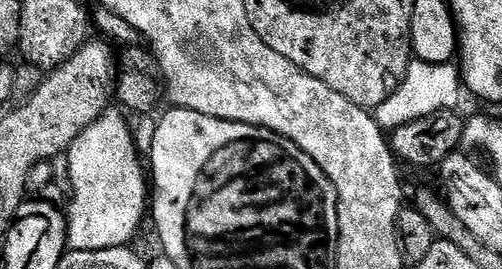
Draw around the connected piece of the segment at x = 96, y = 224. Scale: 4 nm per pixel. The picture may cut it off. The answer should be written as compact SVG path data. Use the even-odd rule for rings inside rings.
M109 108L72 144L66 153L72 198L67 213L67 247L74 252L127 247L150 206L150 184L127 115Z

